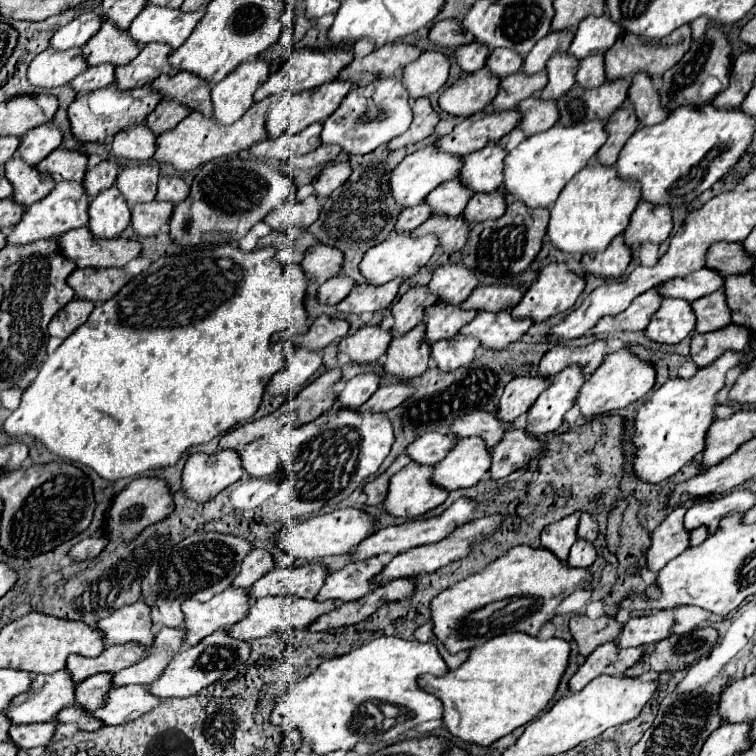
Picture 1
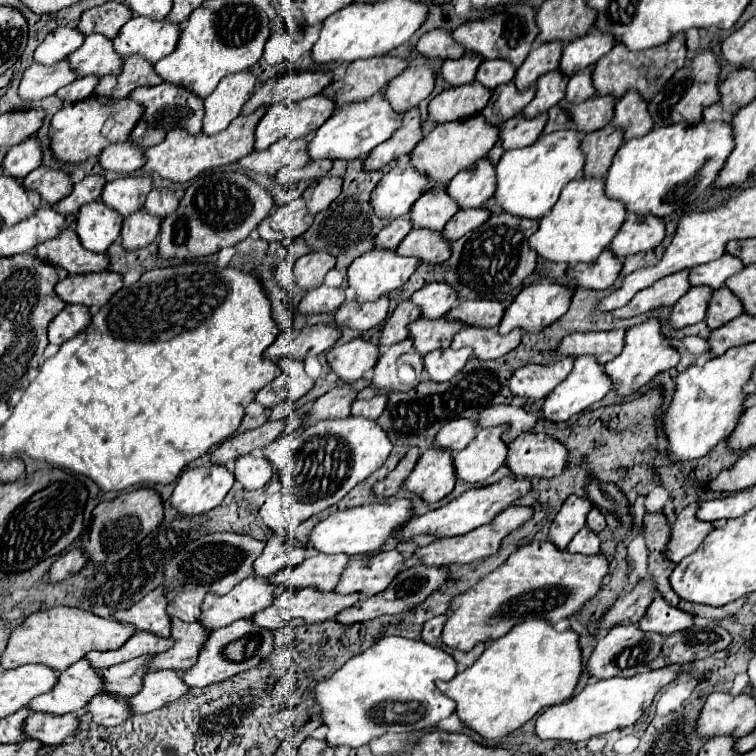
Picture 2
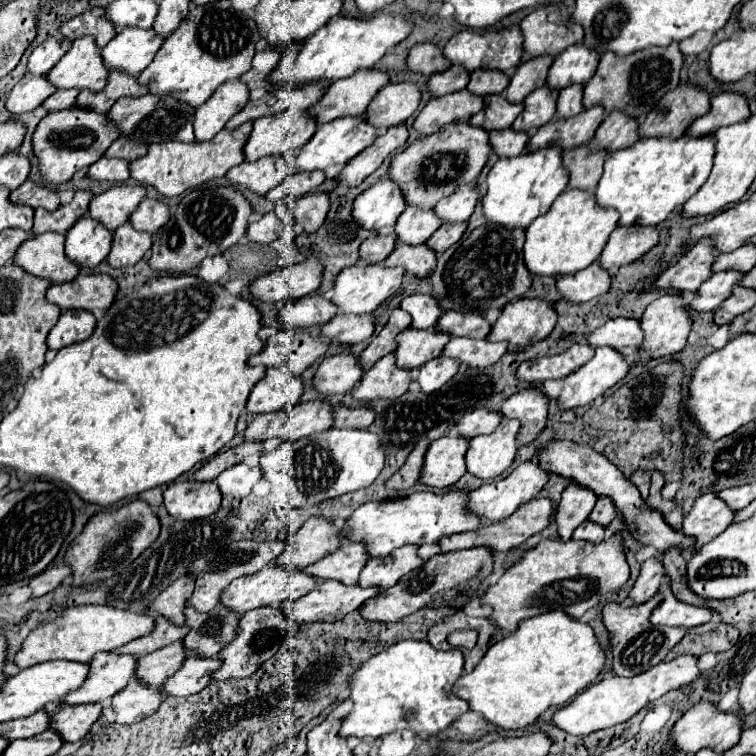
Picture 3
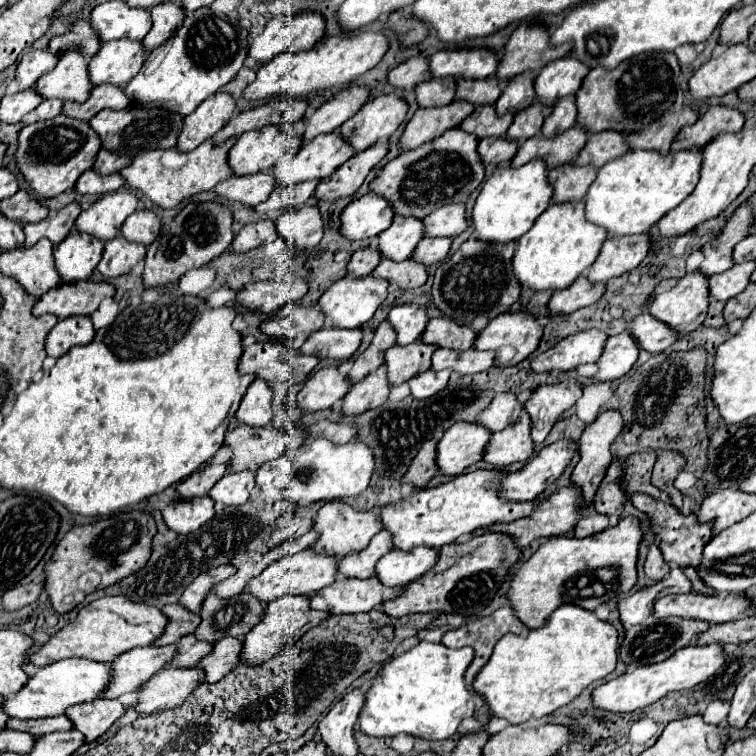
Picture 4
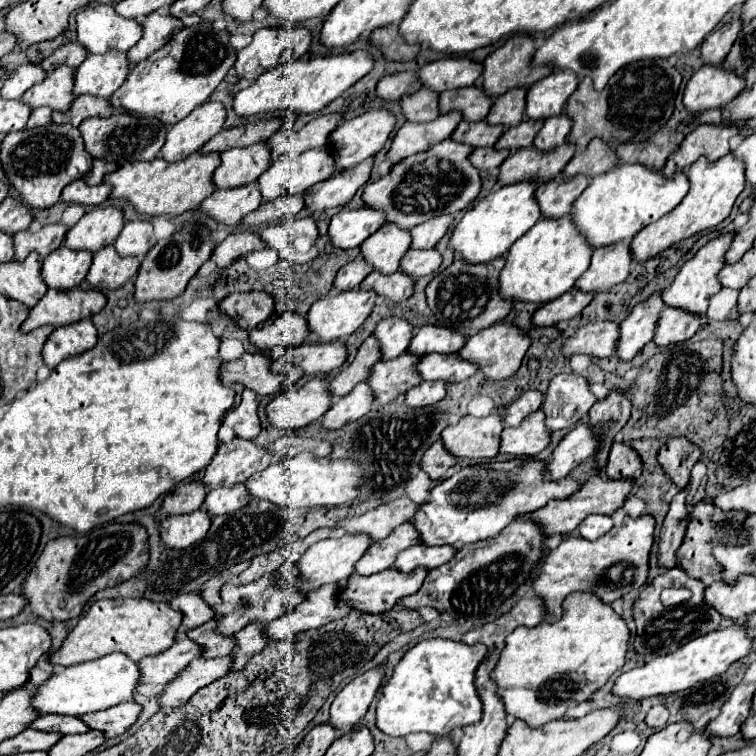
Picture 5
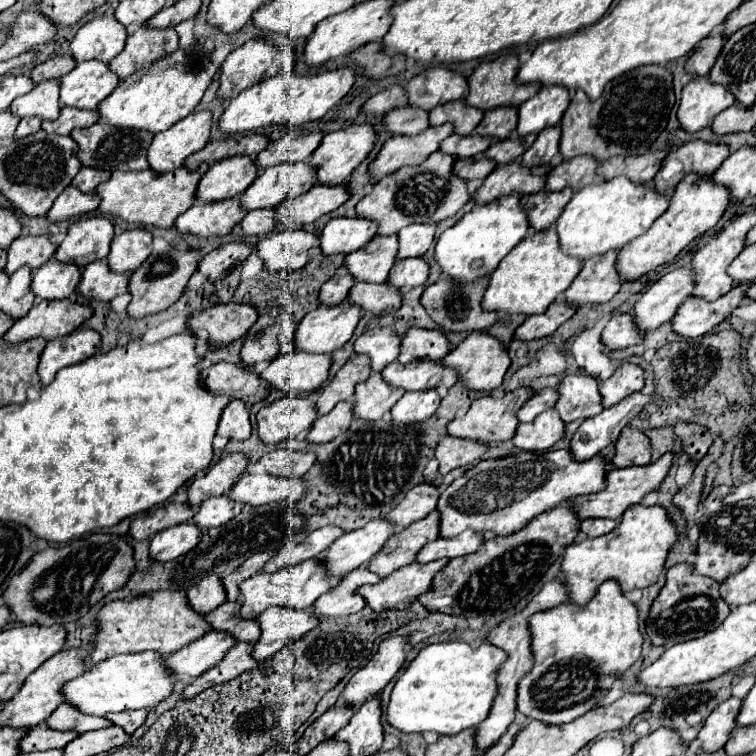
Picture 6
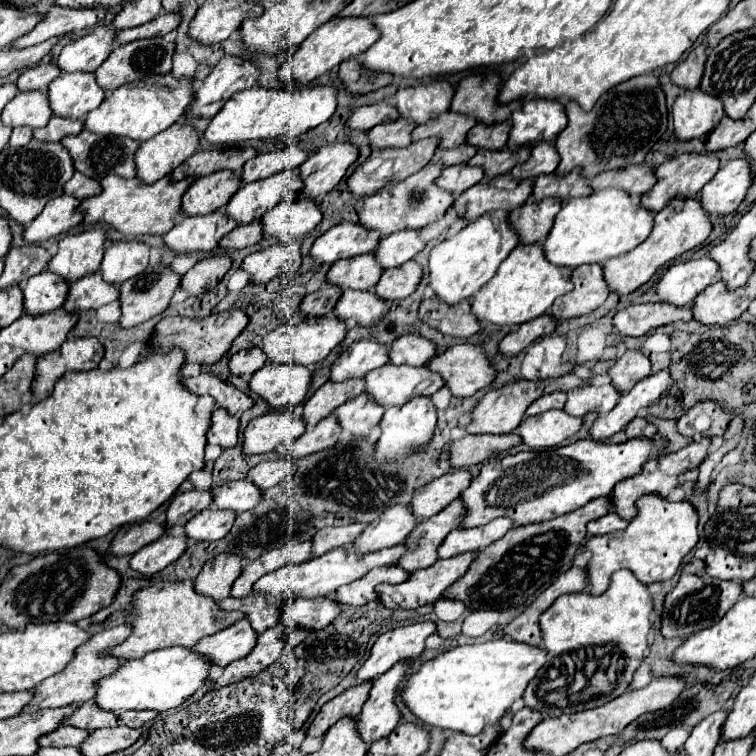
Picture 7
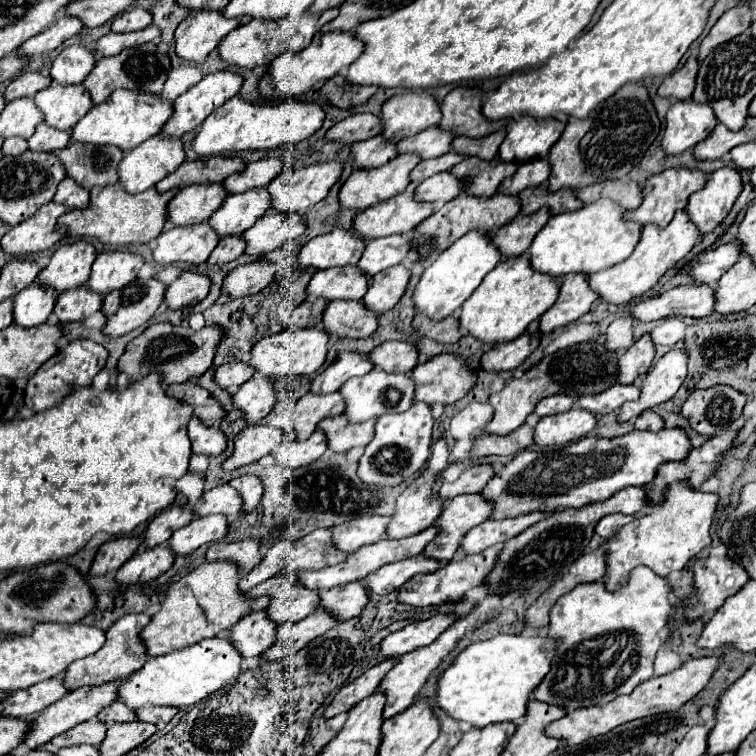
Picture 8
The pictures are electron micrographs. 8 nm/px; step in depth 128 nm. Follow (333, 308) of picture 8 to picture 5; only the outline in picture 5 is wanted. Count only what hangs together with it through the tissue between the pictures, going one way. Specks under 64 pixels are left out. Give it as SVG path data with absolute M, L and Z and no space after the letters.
M374 270L374 272L370 272L368 278L364 278L360 288L372 288L374 292L378 292L378 296L390 298L394 302L404 302L414 292L414 280L400 270L396 270L394 274L388 274L388 276Z

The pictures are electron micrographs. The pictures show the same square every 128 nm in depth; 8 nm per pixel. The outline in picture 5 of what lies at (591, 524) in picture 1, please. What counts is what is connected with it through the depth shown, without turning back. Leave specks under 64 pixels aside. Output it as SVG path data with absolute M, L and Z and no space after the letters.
M614 442L612 450L610 450L610 458L608 458L608 466L606 466L606 476L610 480L618 480L618 478L626 478L632 482L640 480L642 474L642 460L640 456L630 448L630 444L624 442Z

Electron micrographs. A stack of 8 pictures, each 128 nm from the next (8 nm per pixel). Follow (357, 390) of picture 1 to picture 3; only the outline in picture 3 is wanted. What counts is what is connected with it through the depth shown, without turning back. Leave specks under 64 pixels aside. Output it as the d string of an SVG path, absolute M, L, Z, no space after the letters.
M328 400L298 402L290 410L276 410L272 414L258 414L246 428L246 440L270 440L280 436L284 440L298 440L312 432L328 430L334 422L332 404Z

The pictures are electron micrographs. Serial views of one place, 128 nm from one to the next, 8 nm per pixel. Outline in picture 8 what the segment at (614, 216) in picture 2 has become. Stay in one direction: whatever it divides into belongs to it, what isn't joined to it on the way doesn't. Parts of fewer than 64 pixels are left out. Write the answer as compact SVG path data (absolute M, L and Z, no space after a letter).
M528 252L502 260L472 294L472 300L464 304L460 314L460 328L472 334L476 340L502 344L518 338L532 320L538 320L558 298L560 278L532 270Z

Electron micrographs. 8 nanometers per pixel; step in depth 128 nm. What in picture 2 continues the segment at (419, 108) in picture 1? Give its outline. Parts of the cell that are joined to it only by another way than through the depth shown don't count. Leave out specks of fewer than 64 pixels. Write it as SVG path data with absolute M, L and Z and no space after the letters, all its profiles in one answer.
M412 108L404 114L402 128L398 132L394 132L390 140L386 140L374 152L368 154L368 158L366 158L368 168L382 168L382 166L390 164L392 160L396 160L404 154L410 154L420 140L422 140L422 118L420 118L420 110Z

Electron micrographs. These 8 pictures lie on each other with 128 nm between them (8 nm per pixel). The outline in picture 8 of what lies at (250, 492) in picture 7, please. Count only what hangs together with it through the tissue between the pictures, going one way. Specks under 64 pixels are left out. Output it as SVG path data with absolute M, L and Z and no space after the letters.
M222 484L204 492L200 502L196 502L192 510L196 516L224 514L230 520L234 520L242 510L242 496L230 484Z

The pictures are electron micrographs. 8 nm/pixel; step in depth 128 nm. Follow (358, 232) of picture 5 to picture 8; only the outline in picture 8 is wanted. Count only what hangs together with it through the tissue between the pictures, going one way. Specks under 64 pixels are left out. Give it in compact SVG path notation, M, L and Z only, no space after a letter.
M332 230L328 234L312 238L302 250L300 250L300 264L302 266L314 266L318 270L332 268L332 266L344 266L344 264L356 264L366 248L366 242L348 232L348 230Z

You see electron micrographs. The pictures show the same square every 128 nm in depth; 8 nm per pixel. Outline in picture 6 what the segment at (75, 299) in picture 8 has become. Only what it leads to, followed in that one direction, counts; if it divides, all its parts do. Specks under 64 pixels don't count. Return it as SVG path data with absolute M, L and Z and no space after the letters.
M96 260L84 268L78 290L88 300L112 300L128 290L128 280L130 272L112 272L106 260Z

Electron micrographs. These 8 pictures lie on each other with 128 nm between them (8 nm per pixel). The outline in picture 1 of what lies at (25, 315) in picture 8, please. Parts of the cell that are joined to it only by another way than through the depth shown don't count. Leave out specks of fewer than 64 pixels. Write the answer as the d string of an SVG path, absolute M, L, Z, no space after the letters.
M116 186L100 192L90 202L88 228L94 236L116 238L130 224L130 206Z

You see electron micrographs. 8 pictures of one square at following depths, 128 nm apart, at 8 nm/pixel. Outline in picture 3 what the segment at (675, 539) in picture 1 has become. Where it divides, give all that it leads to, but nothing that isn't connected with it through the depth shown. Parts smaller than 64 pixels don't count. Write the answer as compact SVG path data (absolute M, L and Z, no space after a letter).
M704 494L700 496L692 510L684 516L682 532L686 536L694 538L694 548L700 550L704 544L708 544L716 534L724 532L732 524L734 512L720 502L716 494Z

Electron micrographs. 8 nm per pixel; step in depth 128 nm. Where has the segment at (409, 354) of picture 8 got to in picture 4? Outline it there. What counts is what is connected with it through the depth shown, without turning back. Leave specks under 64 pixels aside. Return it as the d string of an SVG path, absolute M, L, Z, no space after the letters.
M434 318L428 322L424 336L420 336L426 344L438 344L444 348L468 350L474 346L478 332L470 326L460 326L448 318Z

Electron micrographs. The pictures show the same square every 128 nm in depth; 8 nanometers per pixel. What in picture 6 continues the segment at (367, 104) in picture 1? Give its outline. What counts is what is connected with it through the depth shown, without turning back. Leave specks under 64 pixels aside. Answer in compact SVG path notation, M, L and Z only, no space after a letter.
M306 162L276 164L266 170L250 184L240 196L246 210L274 208L288 198L296 198L308 192L316 184L316 170Z

